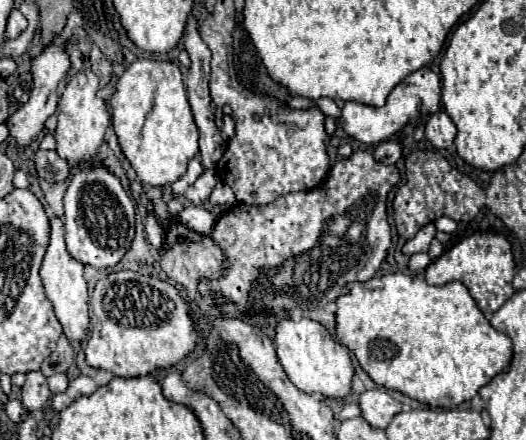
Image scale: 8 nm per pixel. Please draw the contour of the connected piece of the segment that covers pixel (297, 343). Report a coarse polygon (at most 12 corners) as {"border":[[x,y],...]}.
{"border":[[307,317],[275,325],[277,359],[289,381],[345,397],[347,347]]}

